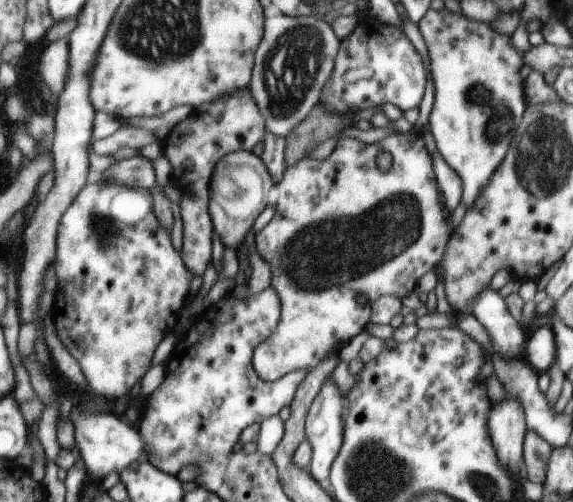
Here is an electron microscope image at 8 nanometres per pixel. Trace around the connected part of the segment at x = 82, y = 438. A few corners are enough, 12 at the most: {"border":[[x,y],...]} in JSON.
{"border":[[79,413],[77,441],[89,481],[99,484],[149,447],[113,413]]}

